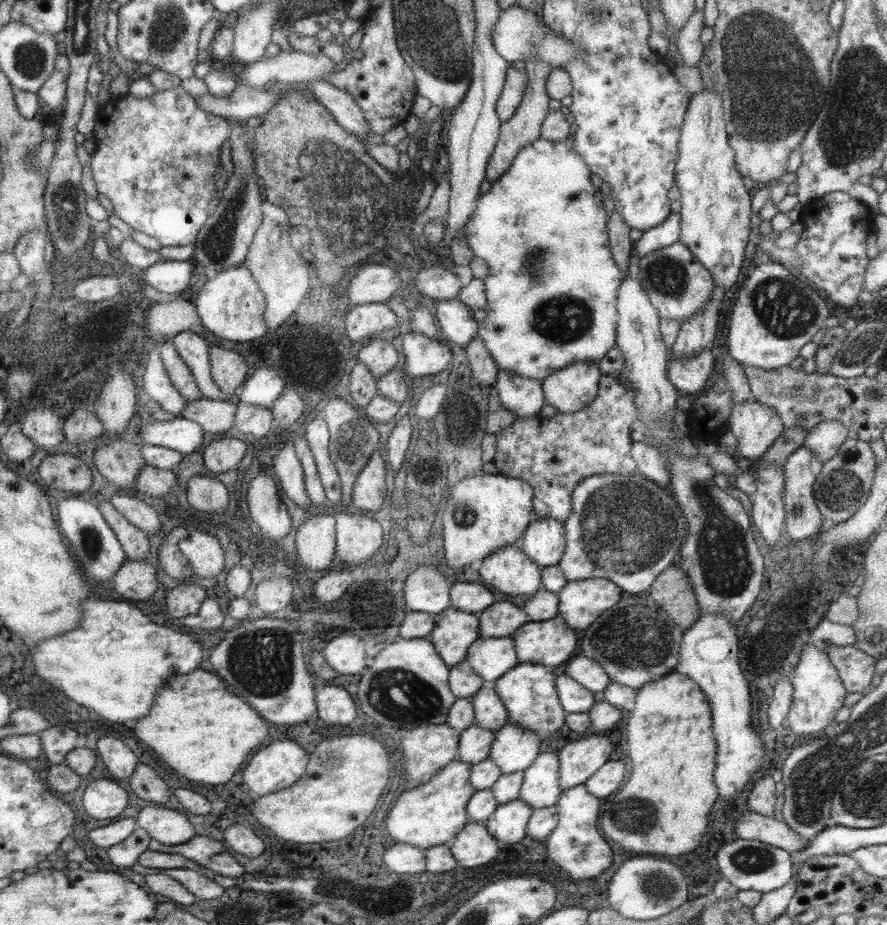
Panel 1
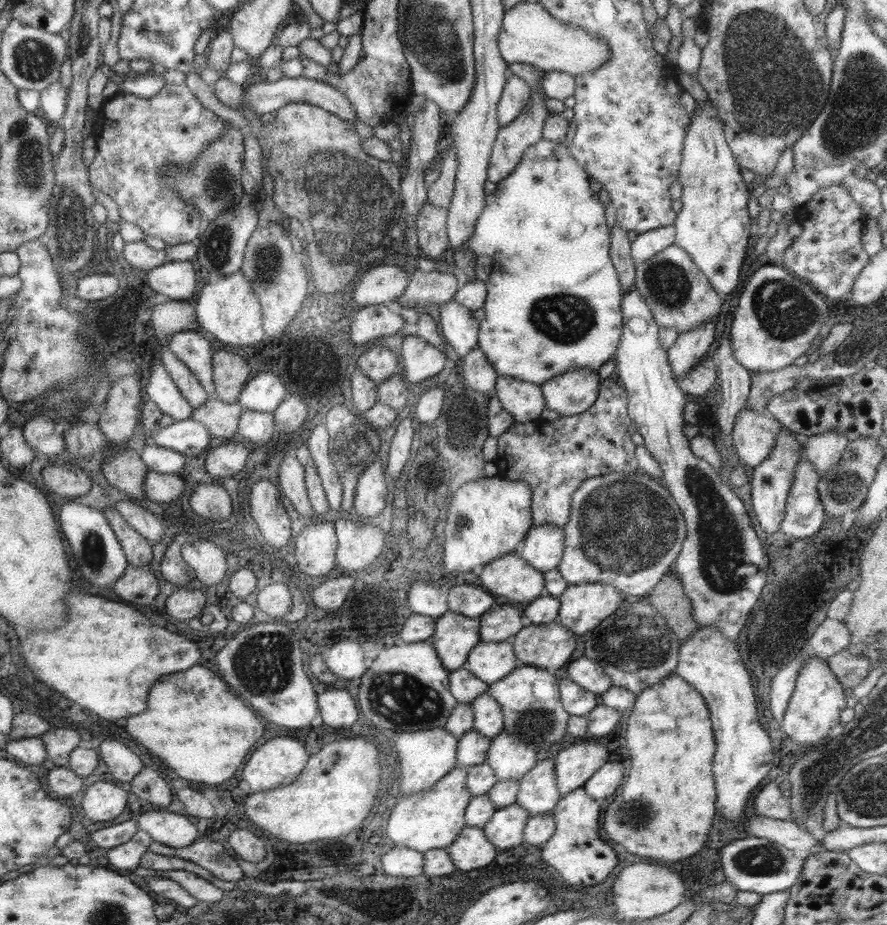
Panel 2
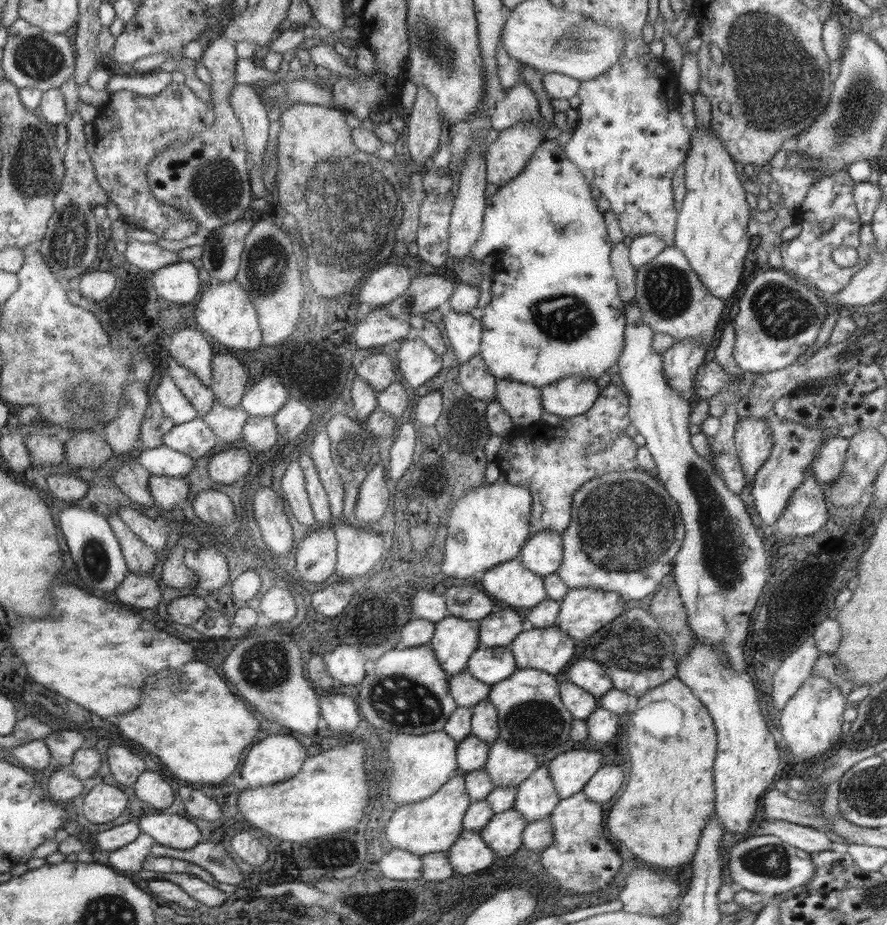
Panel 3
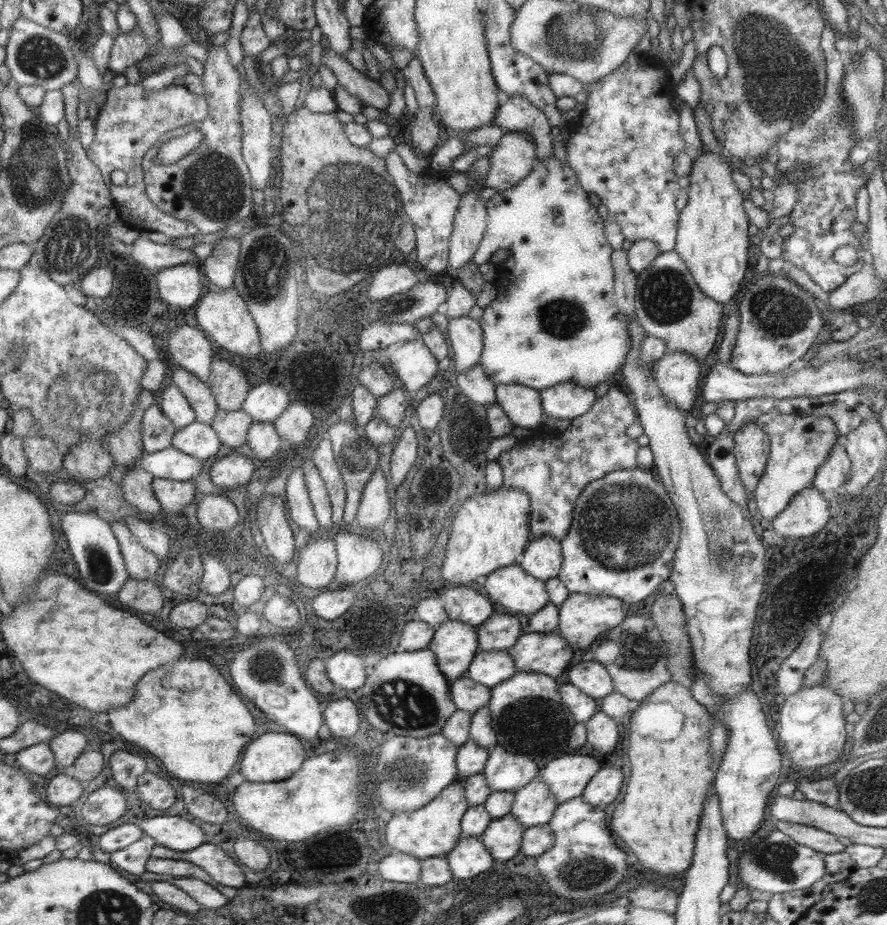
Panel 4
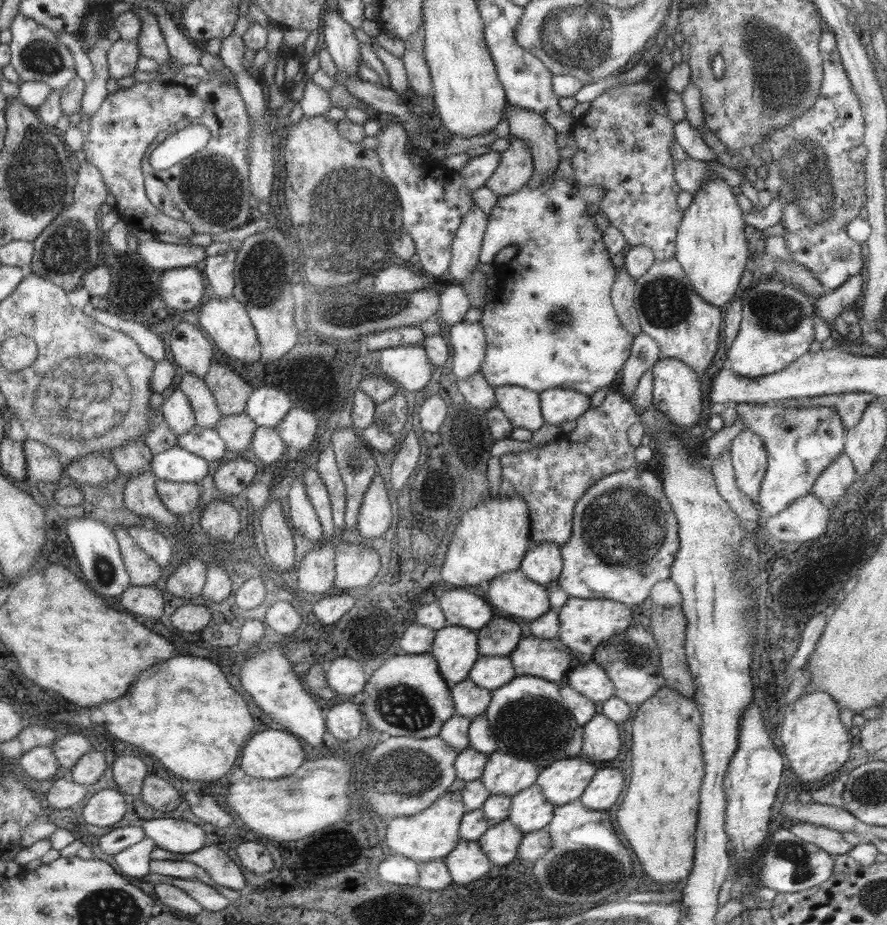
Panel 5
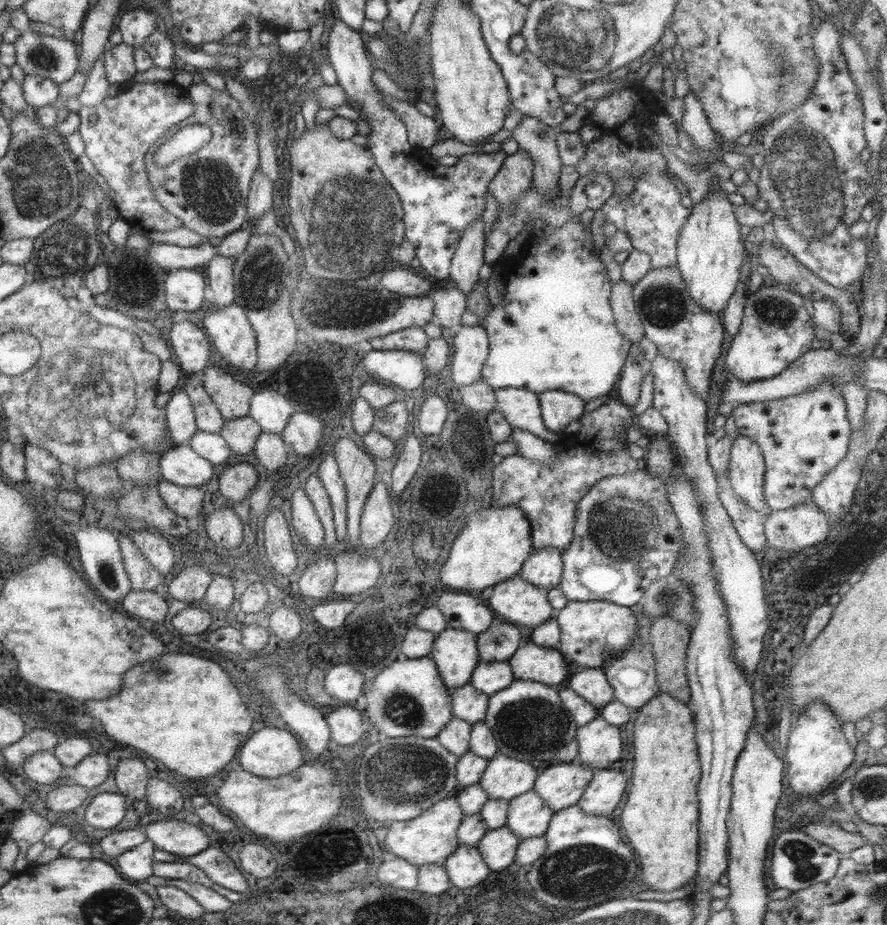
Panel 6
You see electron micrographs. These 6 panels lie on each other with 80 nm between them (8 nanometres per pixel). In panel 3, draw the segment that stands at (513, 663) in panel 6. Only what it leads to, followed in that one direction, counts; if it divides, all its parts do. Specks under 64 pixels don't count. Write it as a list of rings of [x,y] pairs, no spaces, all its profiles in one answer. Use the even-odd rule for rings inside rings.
[[[557,626],[549,628],[531,628],[519,632],[511,644],[516,669],[531,668],[549,675],[556,675],[562,668],[574,660],[575,644]]]

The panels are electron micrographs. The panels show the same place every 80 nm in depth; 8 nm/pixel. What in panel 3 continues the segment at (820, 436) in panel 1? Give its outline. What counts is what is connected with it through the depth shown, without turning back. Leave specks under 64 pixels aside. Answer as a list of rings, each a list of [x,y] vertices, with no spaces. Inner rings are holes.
[[[826,435],[820,442],[809,466],[809,471],[820,486],[832,483],[839,476],[847,447],[848,438],[837,435]]]

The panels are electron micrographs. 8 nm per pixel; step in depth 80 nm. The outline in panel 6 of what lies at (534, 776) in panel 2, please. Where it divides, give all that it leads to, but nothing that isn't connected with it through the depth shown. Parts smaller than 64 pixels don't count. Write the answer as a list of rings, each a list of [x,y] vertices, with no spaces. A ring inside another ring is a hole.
[[[528,790],[508,800],[506,824],[521,839],[544,834],[554,810],[547,806],[533,790]]]

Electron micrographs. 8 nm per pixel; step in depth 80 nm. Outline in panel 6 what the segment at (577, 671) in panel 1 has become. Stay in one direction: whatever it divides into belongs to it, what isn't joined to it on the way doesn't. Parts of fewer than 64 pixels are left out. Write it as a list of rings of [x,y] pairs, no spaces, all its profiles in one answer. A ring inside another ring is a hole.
[[[597,668],[580,669],[575,672],[569,681],[569,688],[575,694],[584,698],[597,710],[614,699],[611,685],[606,680],[606,675]]]

